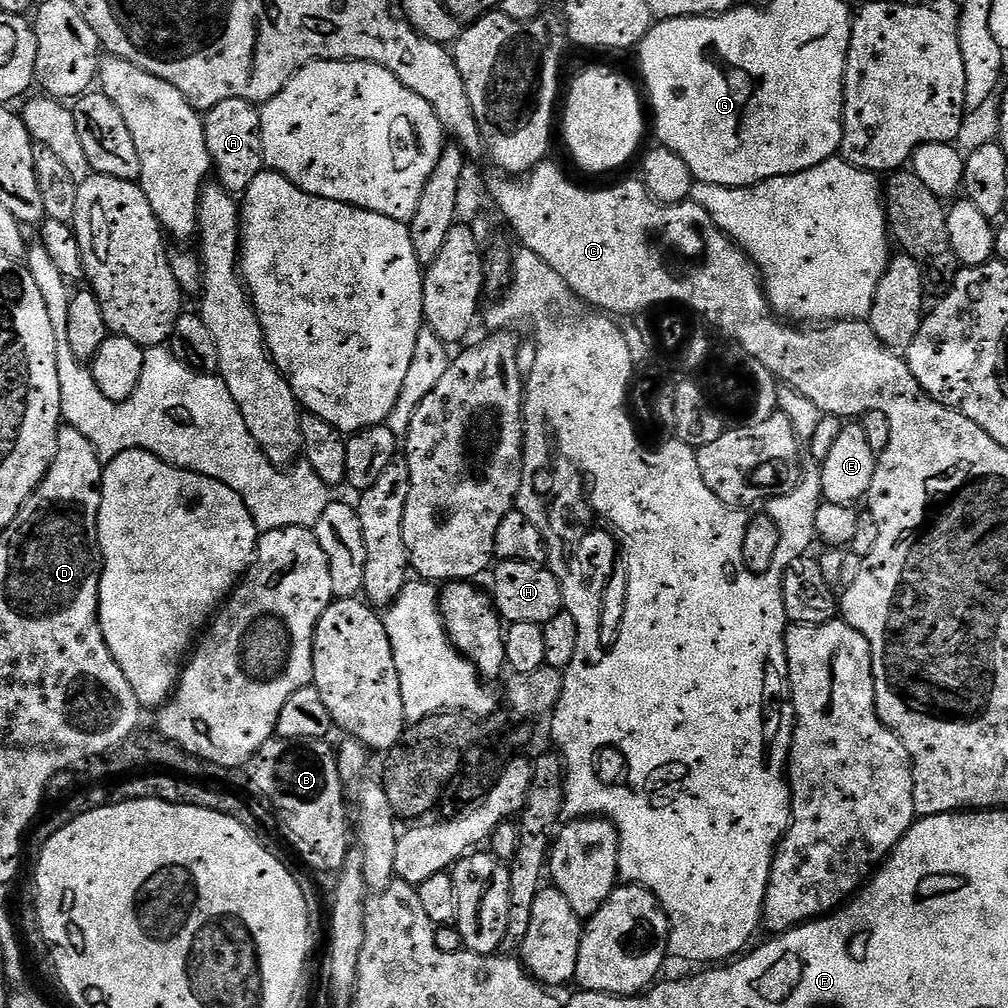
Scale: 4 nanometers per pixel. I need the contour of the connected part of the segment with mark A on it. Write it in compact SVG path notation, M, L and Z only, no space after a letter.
M226 98L226 102L207 109L203 122L206 150L212 159L215 179L229 192L243 194L250 182L265 171L260 108L242 98Z

